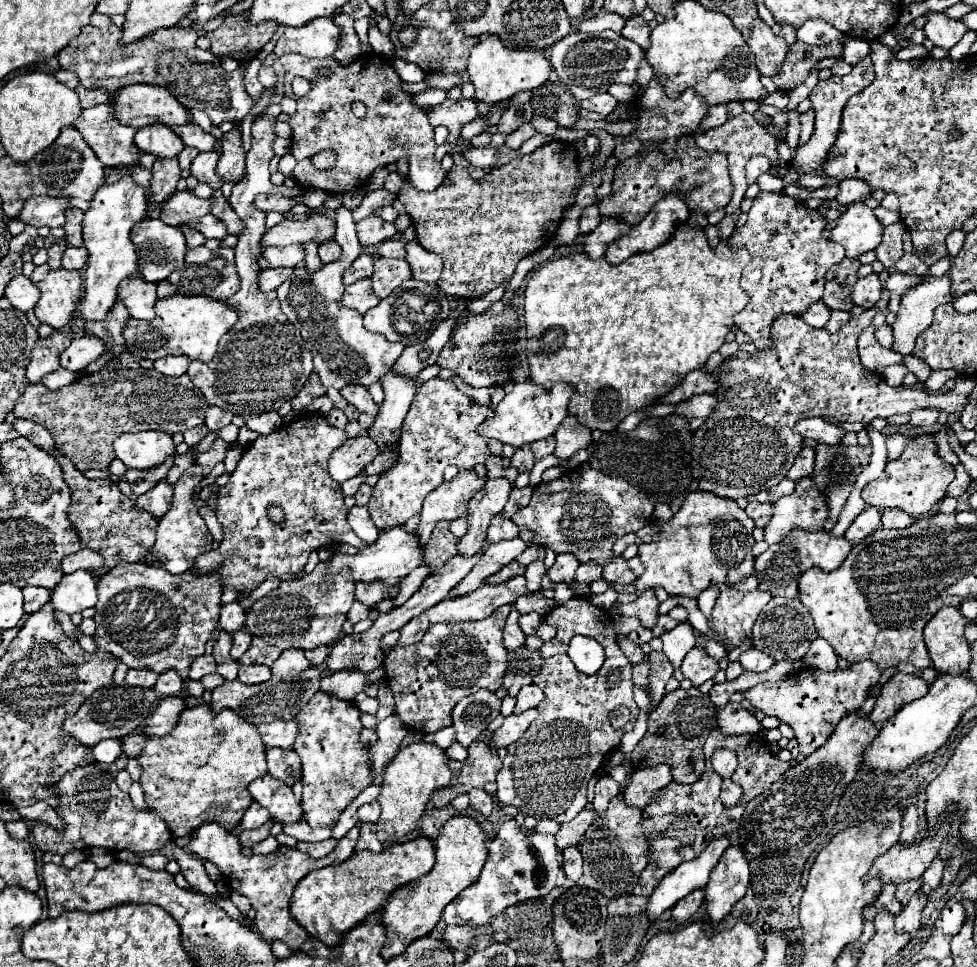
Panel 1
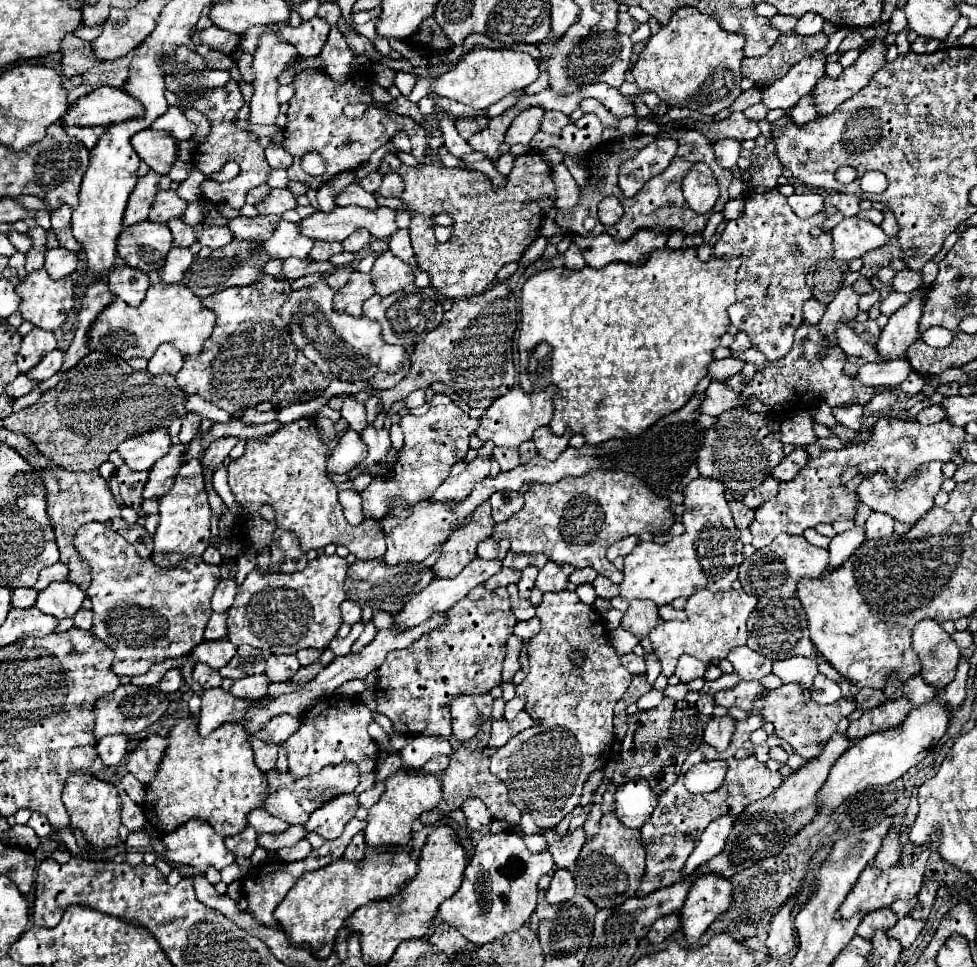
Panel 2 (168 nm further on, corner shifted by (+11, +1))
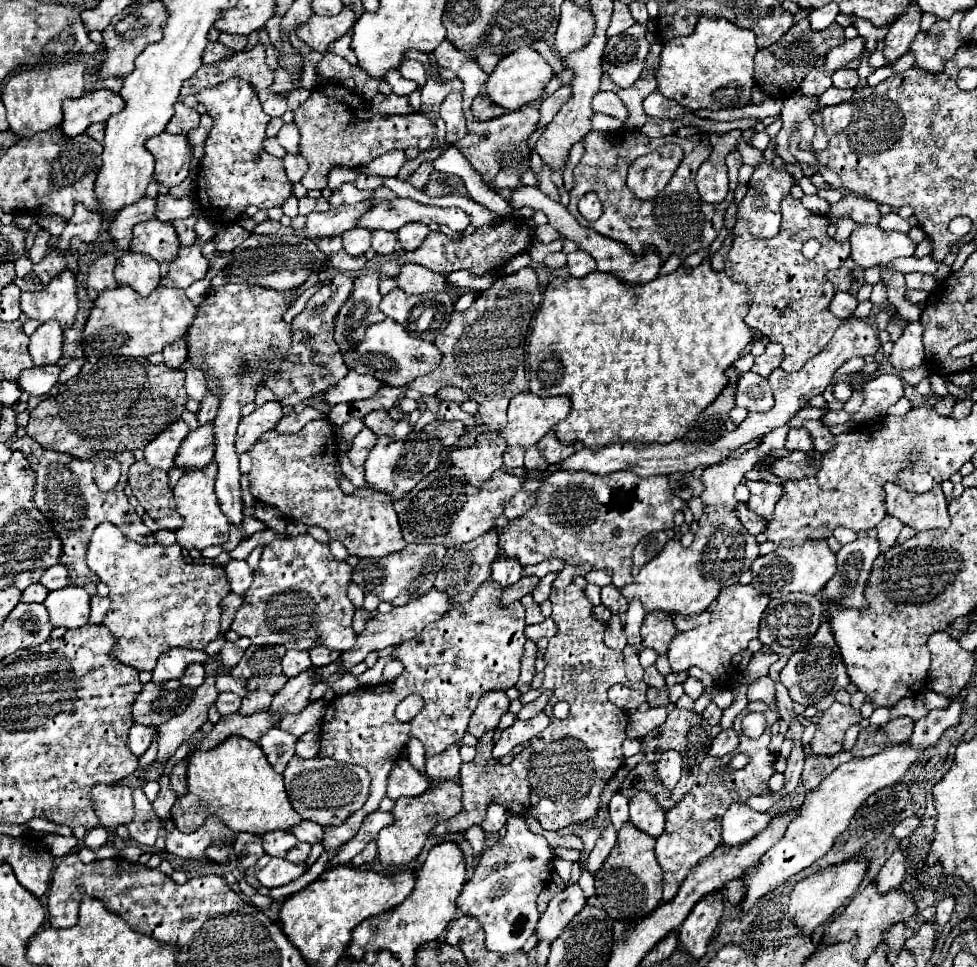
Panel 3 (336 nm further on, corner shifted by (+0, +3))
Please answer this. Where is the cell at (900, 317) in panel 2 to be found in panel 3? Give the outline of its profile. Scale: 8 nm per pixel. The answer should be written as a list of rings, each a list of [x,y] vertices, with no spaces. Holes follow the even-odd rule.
[[[918,321],[908,323],[902,337],[894,343],[890,363],[894,369],[914,369],[924,363],[924,347],[922,347],[922,325]]]

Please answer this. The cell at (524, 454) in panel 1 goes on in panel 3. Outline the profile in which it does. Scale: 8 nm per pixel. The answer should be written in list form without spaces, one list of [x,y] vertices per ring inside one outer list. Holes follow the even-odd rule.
[[[506,447],[504,451],[504,467],[512,469],[512,467],[522,467],[524,465],[524,447]]]

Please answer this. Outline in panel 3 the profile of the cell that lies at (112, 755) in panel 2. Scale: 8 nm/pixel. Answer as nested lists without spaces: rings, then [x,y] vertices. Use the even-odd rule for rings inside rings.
[[[134,723],[130,729],[130,735],[128,735],[128,747],[132,749],[132,753],[140,757],[150,747],[154,733],[156,733],[156,727],[146,727],[146,725]]]

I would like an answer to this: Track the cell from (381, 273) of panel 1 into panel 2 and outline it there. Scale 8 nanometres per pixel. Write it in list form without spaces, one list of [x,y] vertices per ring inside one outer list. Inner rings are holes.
[[[387,251],[375,259],[375,265],[371,269],[371,281],[375,293],[387,297],[397,289],[413,283],[413,269],[405,261],[397,259],[391,251]]]

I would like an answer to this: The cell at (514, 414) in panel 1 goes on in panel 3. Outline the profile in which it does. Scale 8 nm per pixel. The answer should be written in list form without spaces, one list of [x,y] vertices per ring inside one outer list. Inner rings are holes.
[[[534,393],[514,395],[508,407],[508,427],[502,431],[508,445],[532,447],[544,433],[570,413],[568,397],[538,397]]]

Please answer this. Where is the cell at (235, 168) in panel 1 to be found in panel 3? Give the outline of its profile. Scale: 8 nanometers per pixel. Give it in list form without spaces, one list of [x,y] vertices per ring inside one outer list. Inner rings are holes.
[[[234,77],[218,87],[200,91],[196,99],[214,119],[198,173],[198,203],[202,213],[216,225],[226,225],[244,215],[248,205],[258,209],[282,207],[292,195],[292,183],[284,173],[282,159],[264,151],[262,143],[270,117],[262,111],[256,91],[248,87],[246,81]]]

